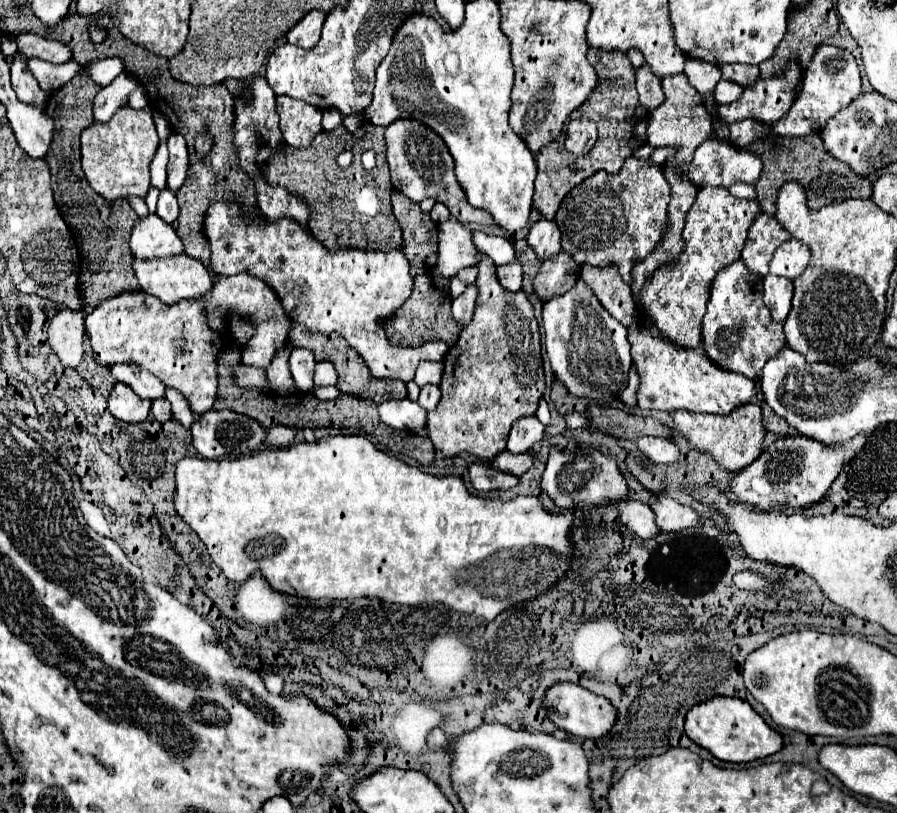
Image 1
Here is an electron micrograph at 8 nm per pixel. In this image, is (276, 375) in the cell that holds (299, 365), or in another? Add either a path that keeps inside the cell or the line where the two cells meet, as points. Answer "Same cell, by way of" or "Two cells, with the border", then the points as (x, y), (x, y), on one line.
Two cells, with the border (293, 347), (289, 357), (289, 369), (292, 373), (292, 378), (294, 379), (294, 384), (297, 391)

